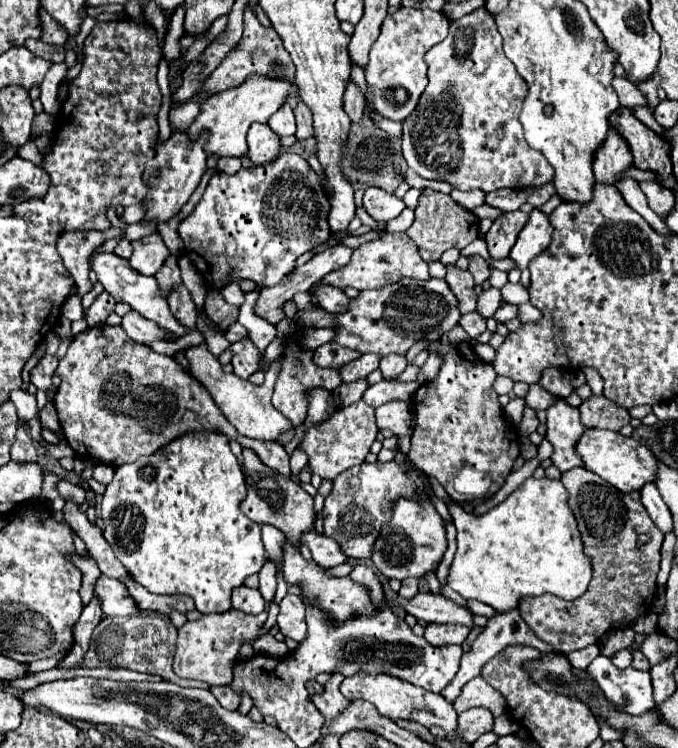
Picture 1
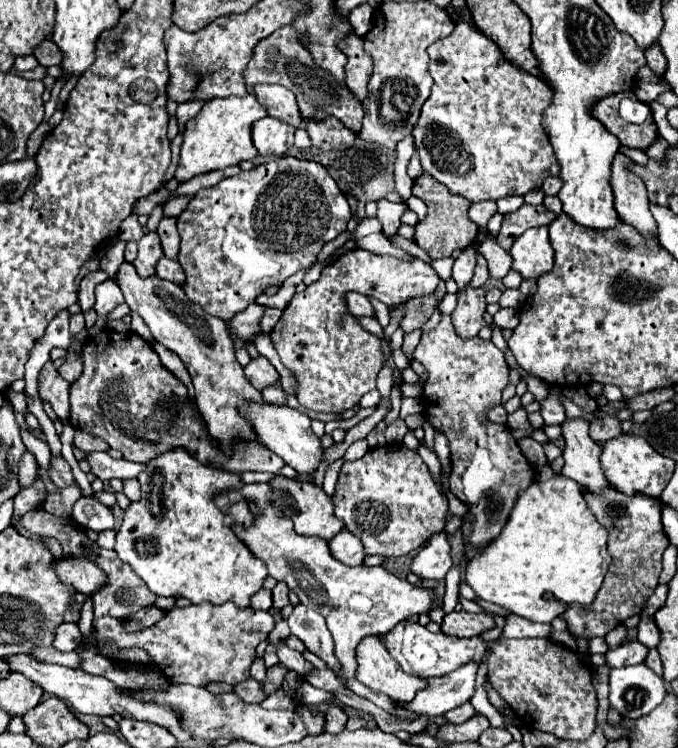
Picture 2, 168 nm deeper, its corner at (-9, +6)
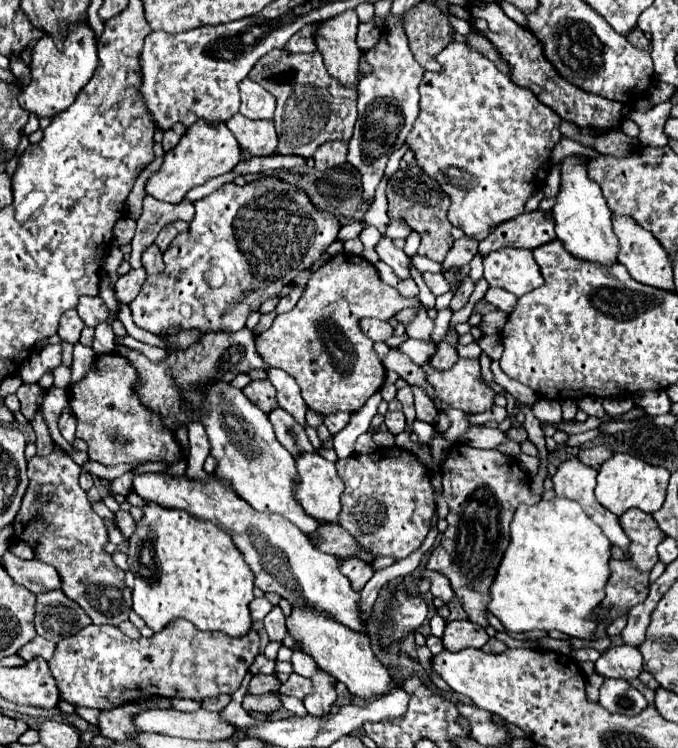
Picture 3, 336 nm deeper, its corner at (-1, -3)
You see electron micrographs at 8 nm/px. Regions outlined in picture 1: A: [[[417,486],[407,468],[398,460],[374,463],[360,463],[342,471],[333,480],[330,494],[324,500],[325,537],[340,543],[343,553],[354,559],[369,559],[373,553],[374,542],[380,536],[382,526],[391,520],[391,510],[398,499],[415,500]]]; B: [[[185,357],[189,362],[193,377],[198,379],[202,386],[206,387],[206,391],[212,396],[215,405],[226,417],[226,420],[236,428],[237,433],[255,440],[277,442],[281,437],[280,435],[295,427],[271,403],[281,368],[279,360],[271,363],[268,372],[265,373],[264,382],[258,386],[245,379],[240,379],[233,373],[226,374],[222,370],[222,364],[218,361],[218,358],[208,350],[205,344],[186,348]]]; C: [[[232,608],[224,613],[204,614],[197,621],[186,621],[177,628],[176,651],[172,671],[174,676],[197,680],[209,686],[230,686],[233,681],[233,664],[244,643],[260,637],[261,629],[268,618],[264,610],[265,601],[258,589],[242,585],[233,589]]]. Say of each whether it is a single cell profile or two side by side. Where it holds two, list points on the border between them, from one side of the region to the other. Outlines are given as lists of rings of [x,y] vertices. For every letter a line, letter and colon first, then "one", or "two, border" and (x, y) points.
A: one
B: one
C: two, border (232, 608), (252, 614), (264, 611)

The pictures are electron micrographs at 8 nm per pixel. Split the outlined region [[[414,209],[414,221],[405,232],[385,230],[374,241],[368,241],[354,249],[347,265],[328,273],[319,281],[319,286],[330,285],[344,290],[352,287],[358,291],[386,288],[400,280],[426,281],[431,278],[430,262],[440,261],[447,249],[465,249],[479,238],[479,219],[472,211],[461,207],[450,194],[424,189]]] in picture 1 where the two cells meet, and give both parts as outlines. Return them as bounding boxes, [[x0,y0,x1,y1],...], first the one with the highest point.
[[405,189,479,263],[319,230,431,291]]

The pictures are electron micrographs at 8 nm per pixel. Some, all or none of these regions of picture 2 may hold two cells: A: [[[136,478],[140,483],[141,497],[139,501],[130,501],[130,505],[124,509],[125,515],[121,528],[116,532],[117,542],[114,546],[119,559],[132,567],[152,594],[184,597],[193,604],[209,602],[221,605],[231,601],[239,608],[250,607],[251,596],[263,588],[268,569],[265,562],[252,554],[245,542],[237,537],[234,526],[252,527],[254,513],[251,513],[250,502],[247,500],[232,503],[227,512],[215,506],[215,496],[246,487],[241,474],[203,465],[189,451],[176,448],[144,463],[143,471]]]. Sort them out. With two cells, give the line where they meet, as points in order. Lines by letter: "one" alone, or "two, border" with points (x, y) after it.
A: one

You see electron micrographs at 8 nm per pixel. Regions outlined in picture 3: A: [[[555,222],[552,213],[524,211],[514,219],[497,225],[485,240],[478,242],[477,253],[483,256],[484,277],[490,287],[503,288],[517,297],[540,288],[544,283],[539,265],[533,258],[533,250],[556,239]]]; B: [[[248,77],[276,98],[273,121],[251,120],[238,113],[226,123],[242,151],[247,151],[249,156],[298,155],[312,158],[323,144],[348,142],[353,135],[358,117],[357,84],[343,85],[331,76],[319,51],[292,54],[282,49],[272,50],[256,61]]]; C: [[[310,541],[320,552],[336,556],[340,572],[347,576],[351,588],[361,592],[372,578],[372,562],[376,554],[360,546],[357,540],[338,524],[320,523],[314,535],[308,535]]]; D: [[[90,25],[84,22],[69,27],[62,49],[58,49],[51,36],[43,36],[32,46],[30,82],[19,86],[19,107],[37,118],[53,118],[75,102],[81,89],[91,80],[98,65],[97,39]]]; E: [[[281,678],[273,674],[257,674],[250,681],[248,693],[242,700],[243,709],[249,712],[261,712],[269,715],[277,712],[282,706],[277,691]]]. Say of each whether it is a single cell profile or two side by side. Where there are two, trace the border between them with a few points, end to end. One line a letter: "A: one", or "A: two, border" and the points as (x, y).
A: two, border (531, 251), (523, 247), (506, 246), (490, 251), (483, 256)
B: two, border (272, 121), (277, 137), (273, 150), (274, 154)
C: two, border (338, 560), (356, 557), (370, 565)
D: one
E: two, border (276, 692), (272, 691), (259, 695), (248, 693)

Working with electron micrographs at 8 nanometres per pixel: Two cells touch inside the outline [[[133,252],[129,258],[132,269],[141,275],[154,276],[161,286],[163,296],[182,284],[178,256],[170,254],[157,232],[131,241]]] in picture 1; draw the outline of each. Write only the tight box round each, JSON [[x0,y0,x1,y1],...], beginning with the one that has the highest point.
[[129,232,170,276],[153,254,182,296]]

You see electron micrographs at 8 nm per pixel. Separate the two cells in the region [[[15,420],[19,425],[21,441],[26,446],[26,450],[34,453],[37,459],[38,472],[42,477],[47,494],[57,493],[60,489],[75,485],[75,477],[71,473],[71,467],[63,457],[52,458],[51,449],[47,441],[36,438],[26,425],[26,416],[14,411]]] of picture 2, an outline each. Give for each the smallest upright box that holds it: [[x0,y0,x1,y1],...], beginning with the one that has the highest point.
[[13,411,60,494],[48,456,77,489]]

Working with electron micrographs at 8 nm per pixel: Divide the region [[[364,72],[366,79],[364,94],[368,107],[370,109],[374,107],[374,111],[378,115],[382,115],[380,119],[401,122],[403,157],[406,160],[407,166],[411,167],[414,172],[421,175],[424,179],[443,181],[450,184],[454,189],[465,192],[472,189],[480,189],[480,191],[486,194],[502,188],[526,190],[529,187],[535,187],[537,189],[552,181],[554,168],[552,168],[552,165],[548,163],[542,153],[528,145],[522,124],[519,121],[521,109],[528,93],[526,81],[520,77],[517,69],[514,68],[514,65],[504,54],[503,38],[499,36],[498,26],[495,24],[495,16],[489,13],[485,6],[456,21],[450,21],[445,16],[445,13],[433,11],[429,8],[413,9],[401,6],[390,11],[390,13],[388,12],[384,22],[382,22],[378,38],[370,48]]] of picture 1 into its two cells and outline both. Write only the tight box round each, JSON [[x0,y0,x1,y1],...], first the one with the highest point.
[[364,6,449,122],[401,6,554,193]]

